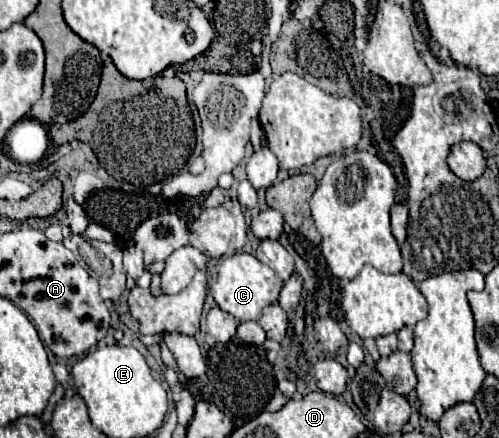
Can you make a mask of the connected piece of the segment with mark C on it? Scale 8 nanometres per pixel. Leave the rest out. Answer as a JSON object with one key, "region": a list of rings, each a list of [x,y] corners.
{"region":[[[236,252],[230,258],[222,260],[216,266],[216,274],[210,278],[210,294],[214,296],[216,304],[224,312],[232,314],[238,322],[258,320],[266,306],[278,302],[280,288],[282,288],[282,282],[276,278],[274,270],[246,252]]]}

